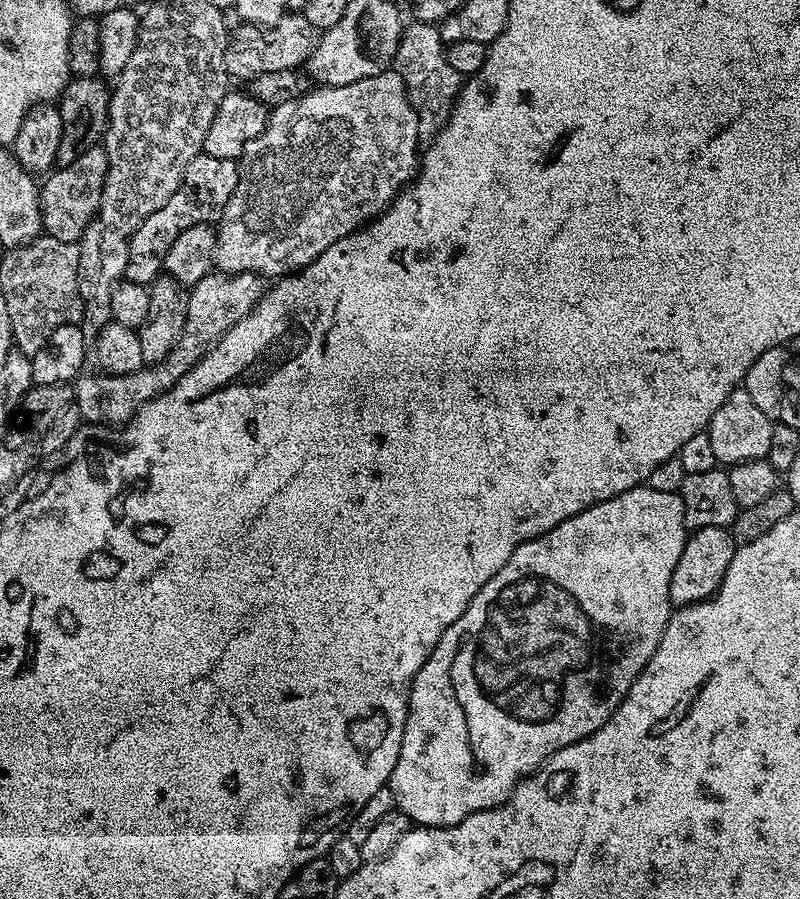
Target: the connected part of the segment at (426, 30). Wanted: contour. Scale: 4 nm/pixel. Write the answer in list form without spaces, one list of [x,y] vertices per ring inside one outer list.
[[[409,23],[400,35],[394,68],[404,79],[408,88],[408,99],[421,117],[432,116],[431,131],[437,133],[443,130],[452,113],[452,106],[456,103],[456,97],[460,94],[462,77],[458,70],[454,70],[454,66],[450,66],[446,41],[440,36],[439,27],[434,24]]]

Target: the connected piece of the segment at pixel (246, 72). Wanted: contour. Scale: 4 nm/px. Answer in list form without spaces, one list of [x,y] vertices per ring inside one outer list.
[[[286,14],[275,28],[261,28],[255,24],[241,23],[240,29],[231,33],[226,46],[226,70],[229,77],[236,76],[247,82],[262,74],[276,70],[296,70],[307,61],[318,43],[318,30],[306,22],[303,14]]]

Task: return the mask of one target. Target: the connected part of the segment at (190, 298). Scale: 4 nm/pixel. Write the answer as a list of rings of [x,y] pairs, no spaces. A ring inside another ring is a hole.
[[[234,272],[220,274],[217,277],[217,280],[209,278],[198,282],[187,293],[188,333],[186,344],[188,340],[188,349],[184,352],[185,365],[197,364],[219,337],[231,330],[239,320],[246,318],[246,314],[252,312],[252,307],[263,298],[266,291],[265,277],[255,272]]]

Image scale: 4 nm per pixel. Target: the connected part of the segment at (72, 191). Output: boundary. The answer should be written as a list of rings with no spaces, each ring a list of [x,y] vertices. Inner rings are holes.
[[[97,146],[78,154],[70,166],[59,166],[47,173],[40,184],[40,213],[43,231],[58,242],[79,242],[89,224],[97,219],[108,173],[108,156]]]

